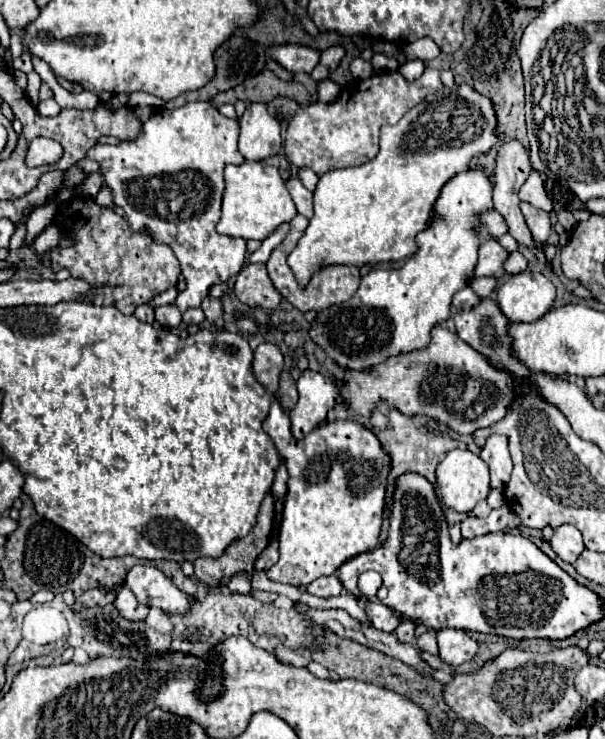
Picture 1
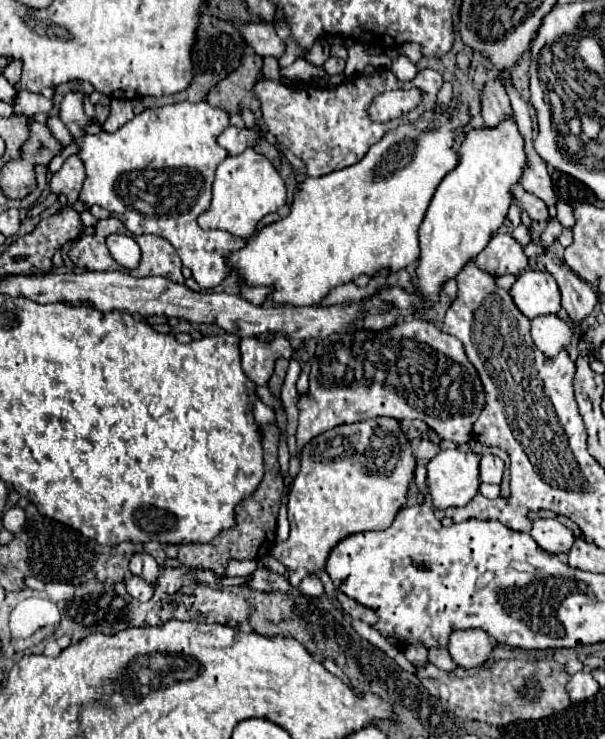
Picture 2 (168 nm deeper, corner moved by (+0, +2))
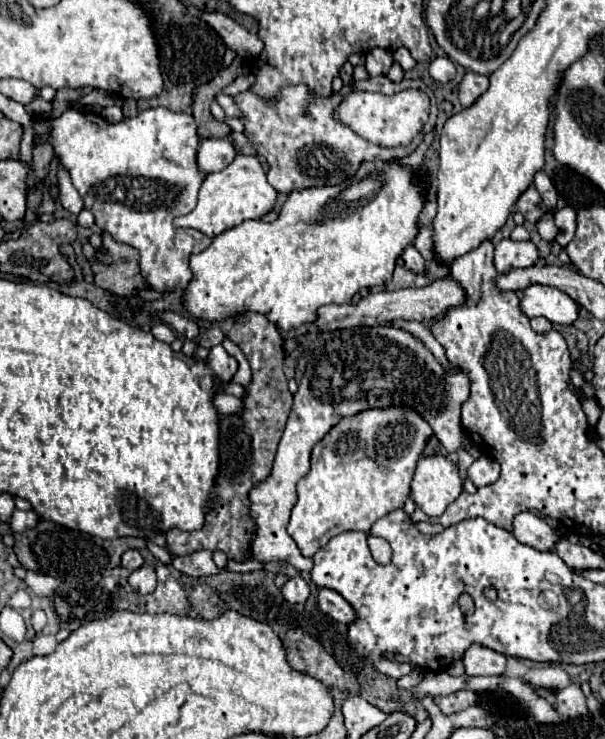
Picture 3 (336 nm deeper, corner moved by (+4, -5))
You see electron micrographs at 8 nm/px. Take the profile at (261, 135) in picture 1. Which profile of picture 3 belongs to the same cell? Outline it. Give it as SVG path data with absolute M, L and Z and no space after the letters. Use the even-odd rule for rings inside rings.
M219 138L219 140L201 140L201 146L197 150L197 164L201 172L217 172L223 170L235 160L237 152L231 140Z

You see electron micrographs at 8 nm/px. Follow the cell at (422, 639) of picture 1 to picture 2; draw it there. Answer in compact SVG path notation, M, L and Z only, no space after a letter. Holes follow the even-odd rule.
M433 647L429 649L429 663L433 663L435 667L443 669L443 671L453 671L457 669L457 663L451 659L449 651L443 647Z

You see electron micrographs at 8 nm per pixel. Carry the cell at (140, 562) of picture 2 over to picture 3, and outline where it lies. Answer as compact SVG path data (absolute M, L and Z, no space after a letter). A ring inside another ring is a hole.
M127 550L123 556L121 556L121 566L127 568L127 570L135 570L135 568L141 568L145 562L143 562L143 556L139 554L139 550Z

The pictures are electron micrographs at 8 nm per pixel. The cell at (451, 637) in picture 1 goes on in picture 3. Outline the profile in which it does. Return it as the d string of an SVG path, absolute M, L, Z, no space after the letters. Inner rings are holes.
M473 644L463 654L463 666L465 666L467 676L497 676L497 674L503 674L505 660L507 658L503 654L489 650L489 648L483 648L481 644Z

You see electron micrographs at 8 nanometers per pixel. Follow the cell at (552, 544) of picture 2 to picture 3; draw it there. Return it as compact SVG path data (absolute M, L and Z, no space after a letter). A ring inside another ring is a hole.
M521 512L513 520L513 536L527 546L533 546L541 552L553 550L555 544L561 540L555 530L537 514Z

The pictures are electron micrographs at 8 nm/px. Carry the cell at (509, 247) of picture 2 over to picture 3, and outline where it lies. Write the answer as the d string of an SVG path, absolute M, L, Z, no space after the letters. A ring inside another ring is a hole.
M503 238L495 244L495 258L493 264L499 274L515 270L515 268L529 268L537 260L537 248L533 242L515 242L511 238Z

